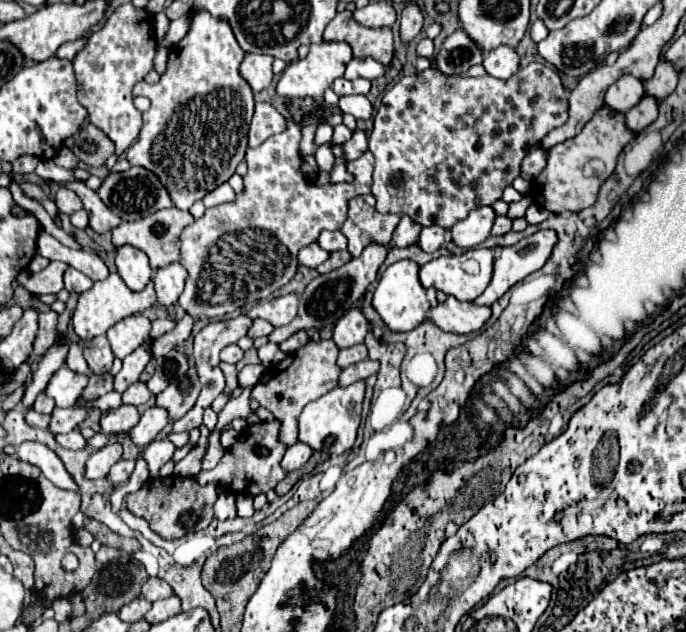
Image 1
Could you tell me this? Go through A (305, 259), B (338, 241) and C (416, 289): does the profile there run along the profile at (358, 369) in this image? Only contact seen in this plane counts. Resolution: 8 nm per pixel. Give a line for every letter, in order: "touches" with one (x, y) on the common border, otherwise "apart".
A: apart
B: apart
C: apart

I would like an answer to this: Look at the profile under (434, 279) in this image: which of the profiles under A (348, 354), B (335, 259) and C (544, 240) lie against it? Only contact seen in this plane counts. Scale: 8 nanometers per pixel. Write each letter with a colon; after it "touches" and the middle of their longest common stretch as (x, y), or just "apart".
A: apart
B: apart
C: touches (490, 279)

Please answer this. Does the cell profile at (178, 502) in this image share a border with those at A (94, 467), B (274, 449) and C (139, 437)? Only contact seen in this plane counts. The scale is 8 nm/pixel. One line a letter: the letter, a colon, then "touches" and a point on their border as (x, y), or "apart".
A: apart
B: touches (205, 484)
C: apart

